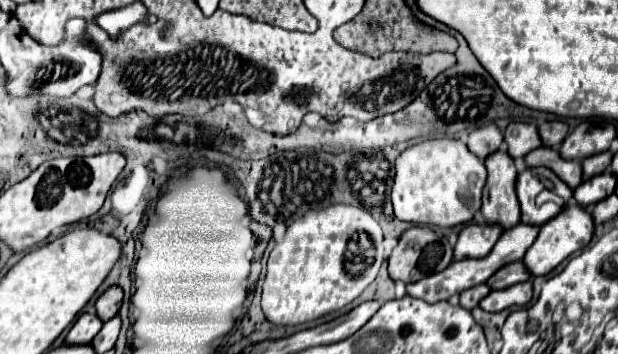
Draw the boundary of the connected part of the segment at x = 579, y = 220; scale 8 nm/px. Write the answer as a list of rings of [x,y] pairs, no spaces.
[[[567,202],[565,210],[559,216],[555,216],[551,222],[541,226],[537,240],[531,244],[531,248],[523,256],[523,264],[527,266],[527,270],[533,278],[547,276],[565,258],[569,258],[577,250],[583,250],[589,244],[591,236],[593,236],[593,218],[591,218],[591,214],[585,208],[581,208],[577,202]]]

